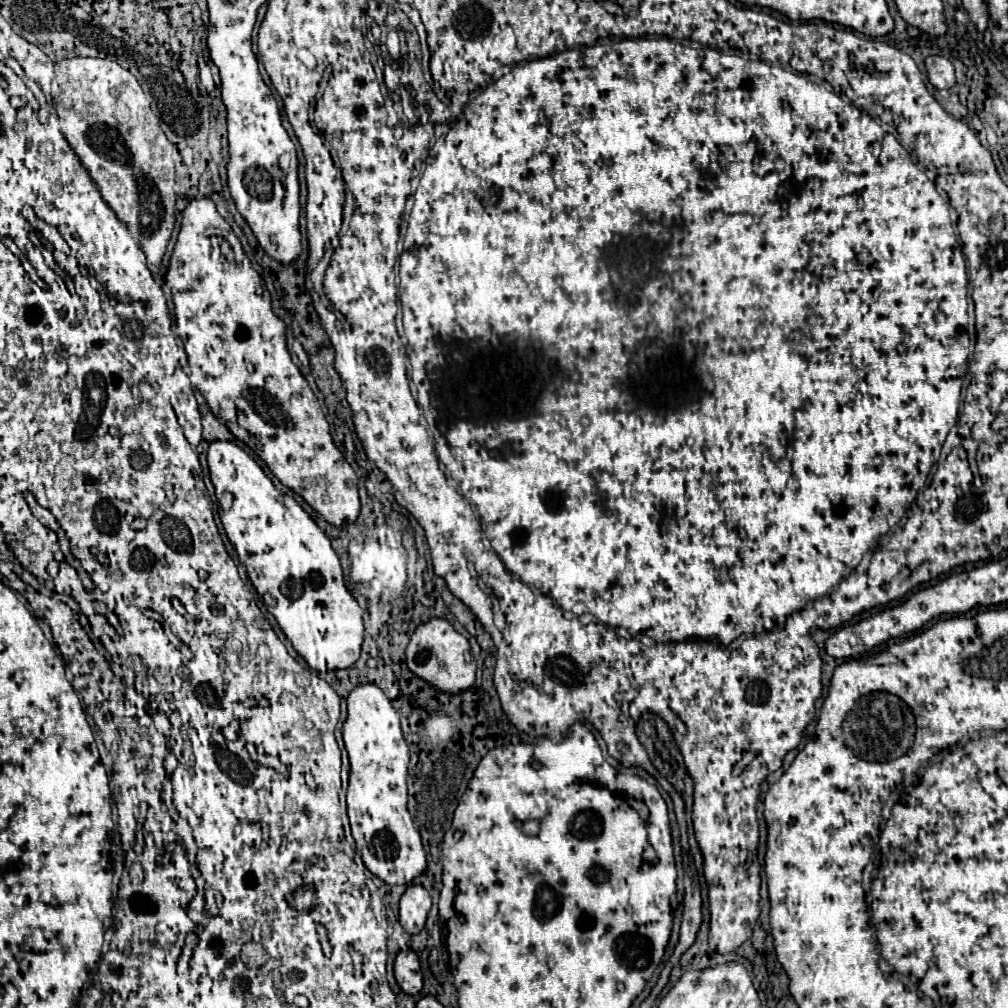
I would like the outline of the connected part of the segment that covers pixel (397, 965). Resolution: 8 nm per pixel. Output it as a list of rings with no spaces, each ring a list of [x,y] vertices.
[[[402,950],[394,962],[394,976],[398,986],[406,994],[418,994],[422,990],[422,972],[420,960],[414,950]]]

